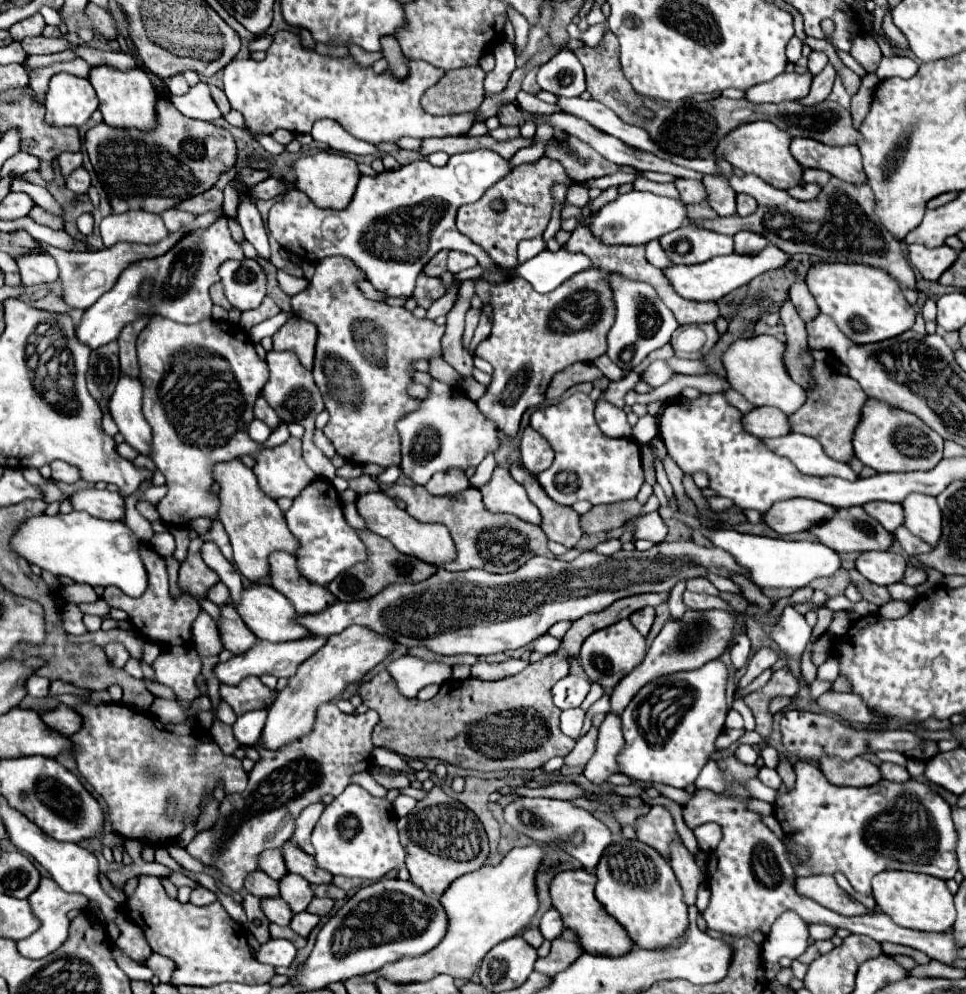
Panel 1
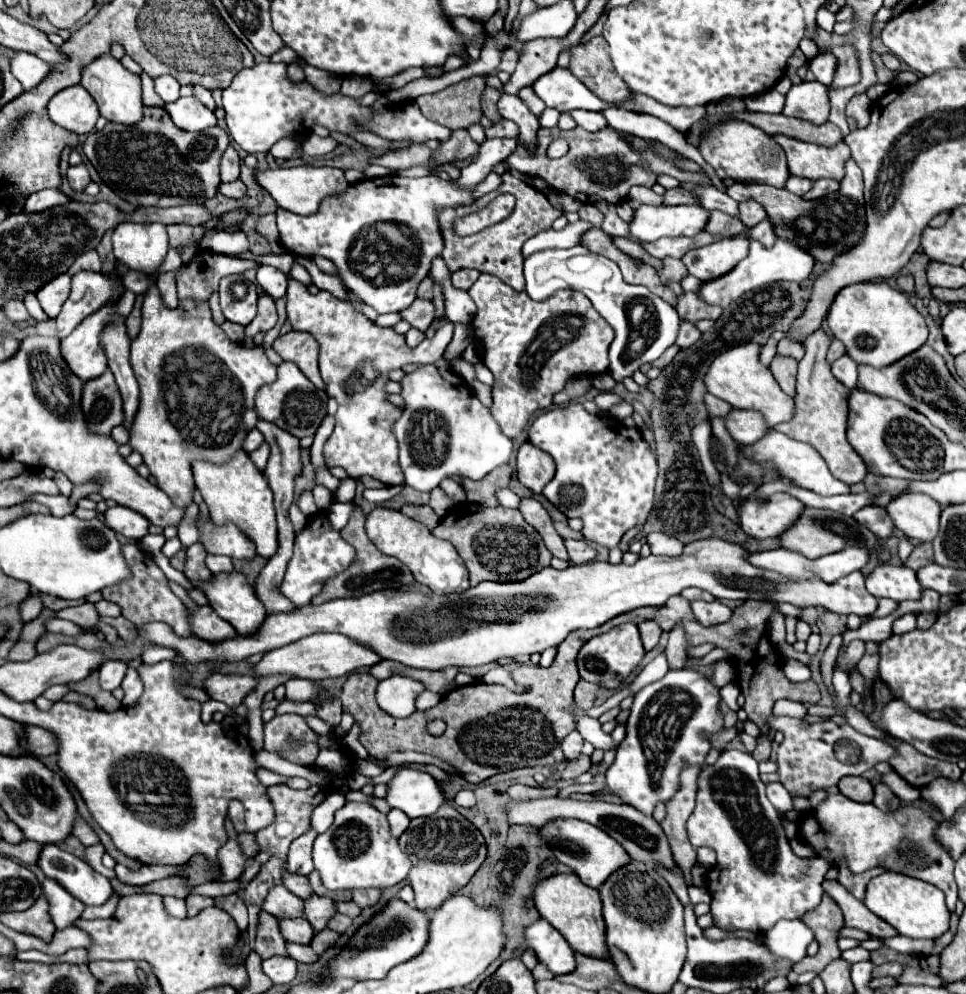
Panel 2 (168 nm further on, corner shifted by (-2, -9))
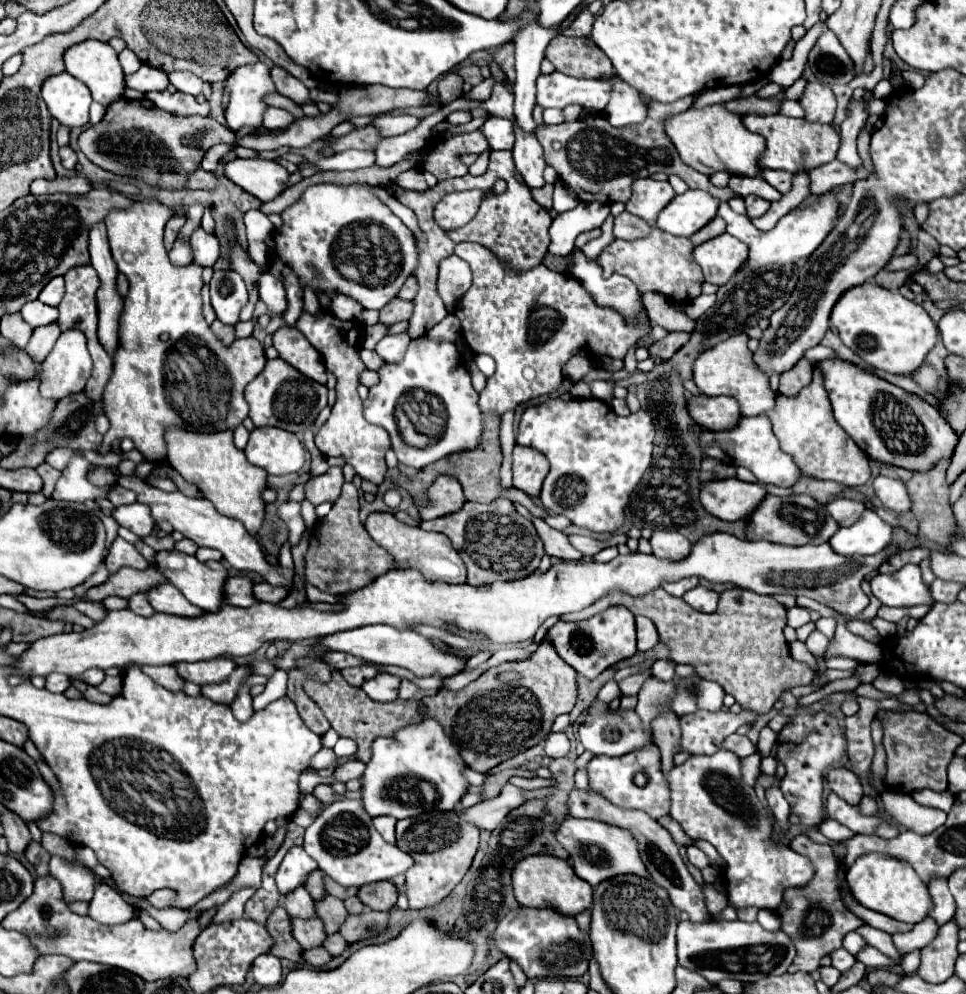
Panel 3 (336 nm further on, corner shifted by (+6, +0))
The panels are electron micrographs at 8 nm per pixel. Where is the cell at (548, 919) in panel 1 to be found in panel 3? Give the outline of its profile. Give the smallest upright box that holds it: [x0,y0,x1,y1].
[493,908,593,978]

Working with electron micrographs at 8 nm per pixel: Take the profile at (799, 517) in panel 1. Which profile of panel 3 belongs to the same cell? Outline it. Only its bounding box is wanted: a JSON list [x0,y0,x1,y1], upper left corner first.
[701,478,765,520]

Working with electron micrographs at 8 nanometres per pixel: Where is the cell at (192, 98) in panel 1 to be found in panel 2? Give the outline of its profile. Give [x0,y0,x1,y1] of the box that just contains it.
[165,97,217,131]

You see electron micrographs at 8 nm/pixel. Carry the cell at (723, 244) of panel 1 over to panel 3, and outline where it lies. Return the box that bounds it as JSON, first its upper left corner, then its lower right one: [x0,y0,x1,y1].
[693,232,749,286]

